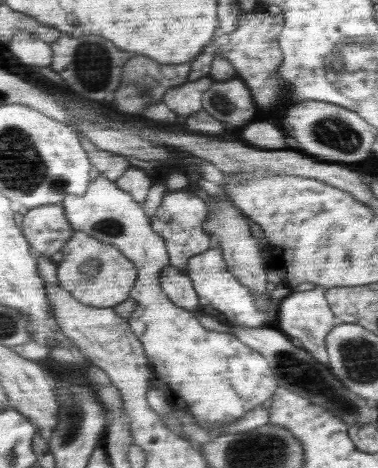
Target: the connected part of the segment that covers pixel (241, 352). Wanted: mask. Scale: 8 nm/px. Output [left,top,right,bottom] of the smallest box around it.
[60,174,278,430]

